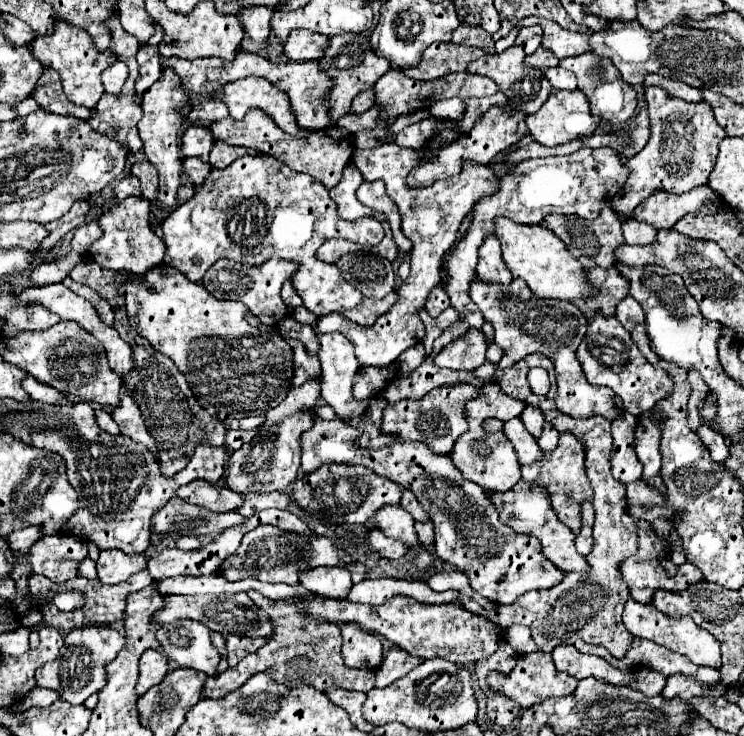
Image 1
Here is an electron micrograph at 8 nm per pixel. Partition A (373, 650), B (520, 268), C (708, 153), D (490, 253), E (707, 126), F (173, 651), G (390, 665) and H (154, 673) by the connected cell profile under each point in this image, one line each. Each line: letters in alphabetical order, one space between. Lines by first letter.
A
B
C E
D
F
G
H

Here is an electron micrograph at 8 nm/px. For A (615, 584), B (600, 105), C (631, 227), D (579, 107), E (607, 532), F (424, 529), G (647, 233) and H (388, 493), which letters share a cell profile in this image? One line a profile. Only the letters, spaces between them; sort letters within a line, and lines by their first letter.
A E
B
C G
D
F
H

